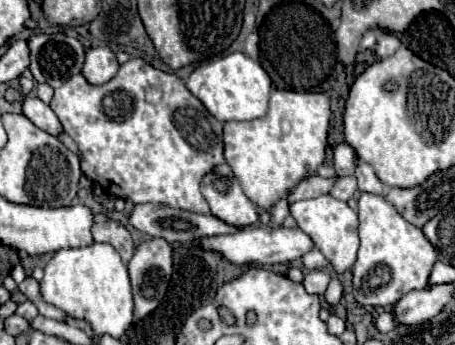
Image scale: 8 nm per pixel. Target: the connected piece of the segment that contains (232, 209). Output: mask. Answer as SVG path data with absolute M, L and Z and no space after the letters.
M227 163L213 167L201 181L201 193L211 213L229 225L251 225L257 221L257 205L247 199Z

